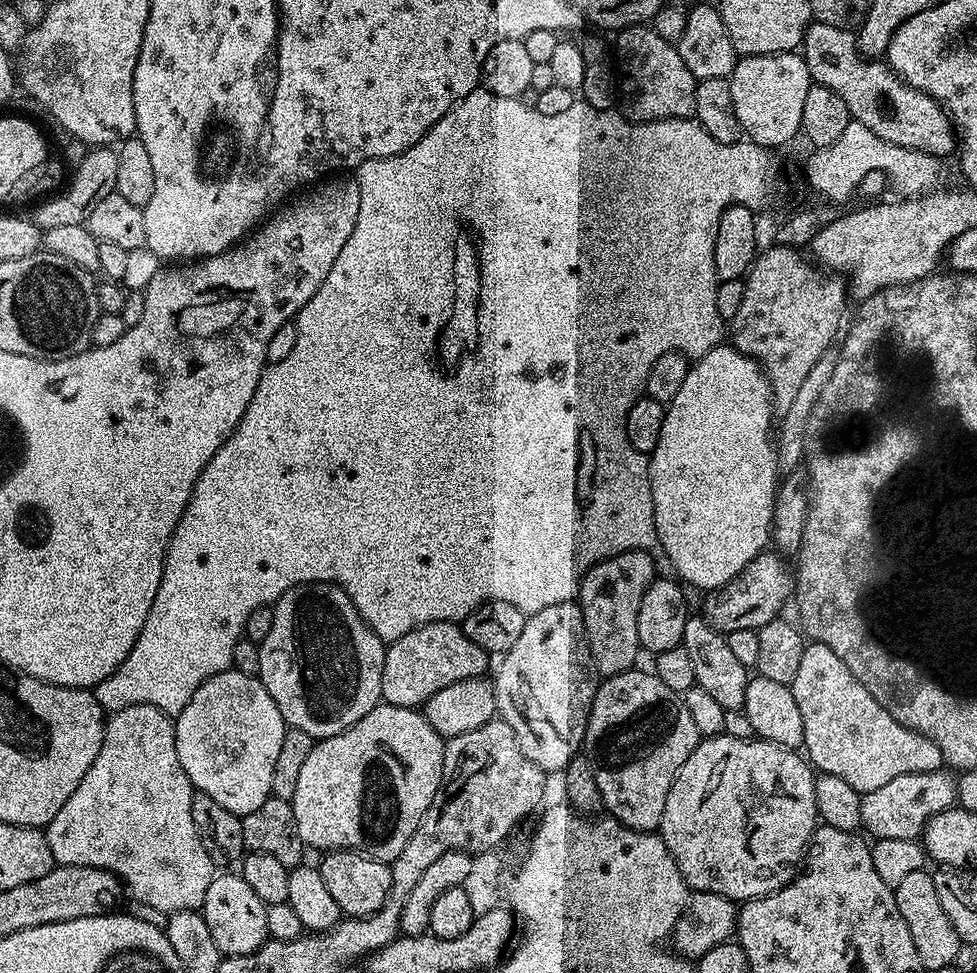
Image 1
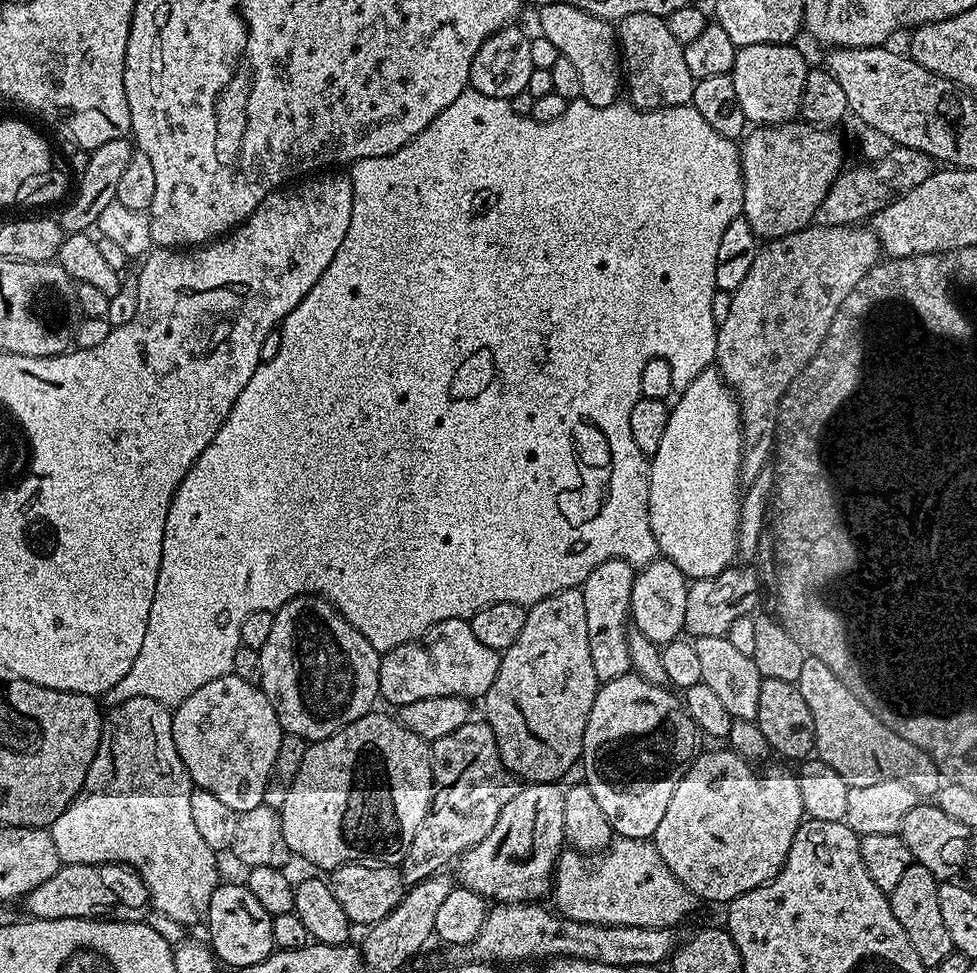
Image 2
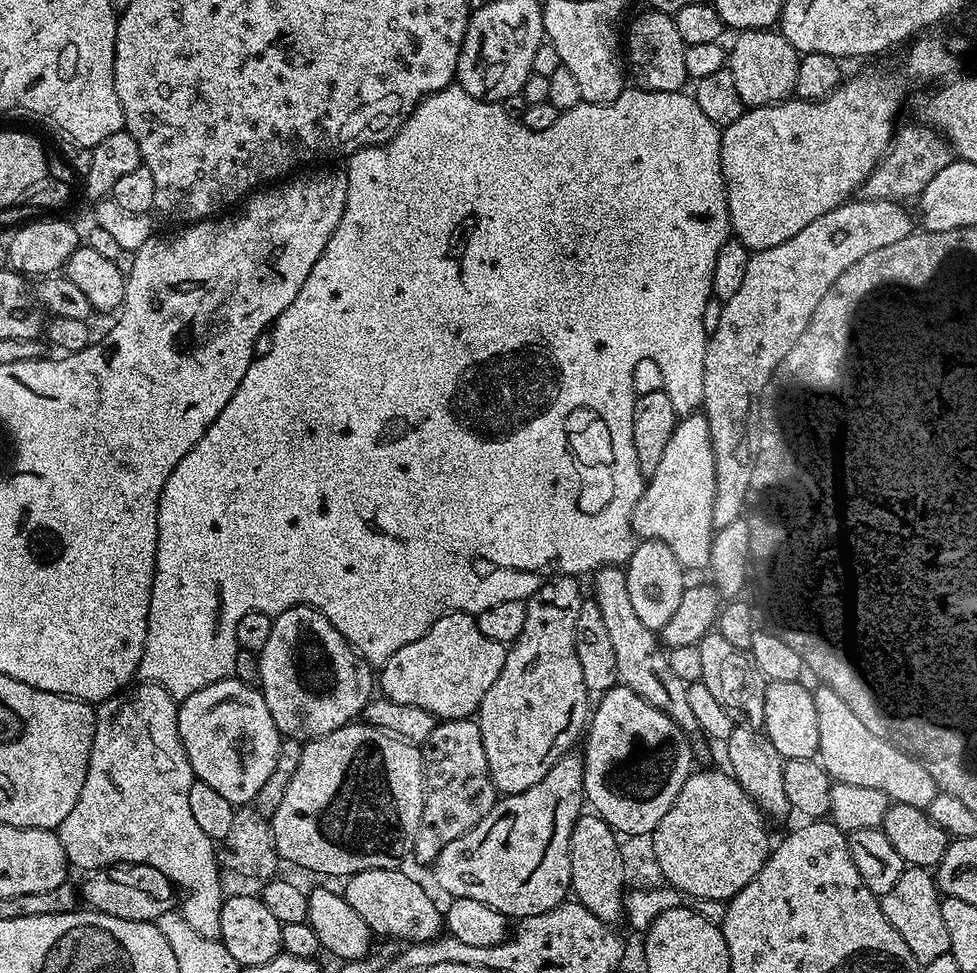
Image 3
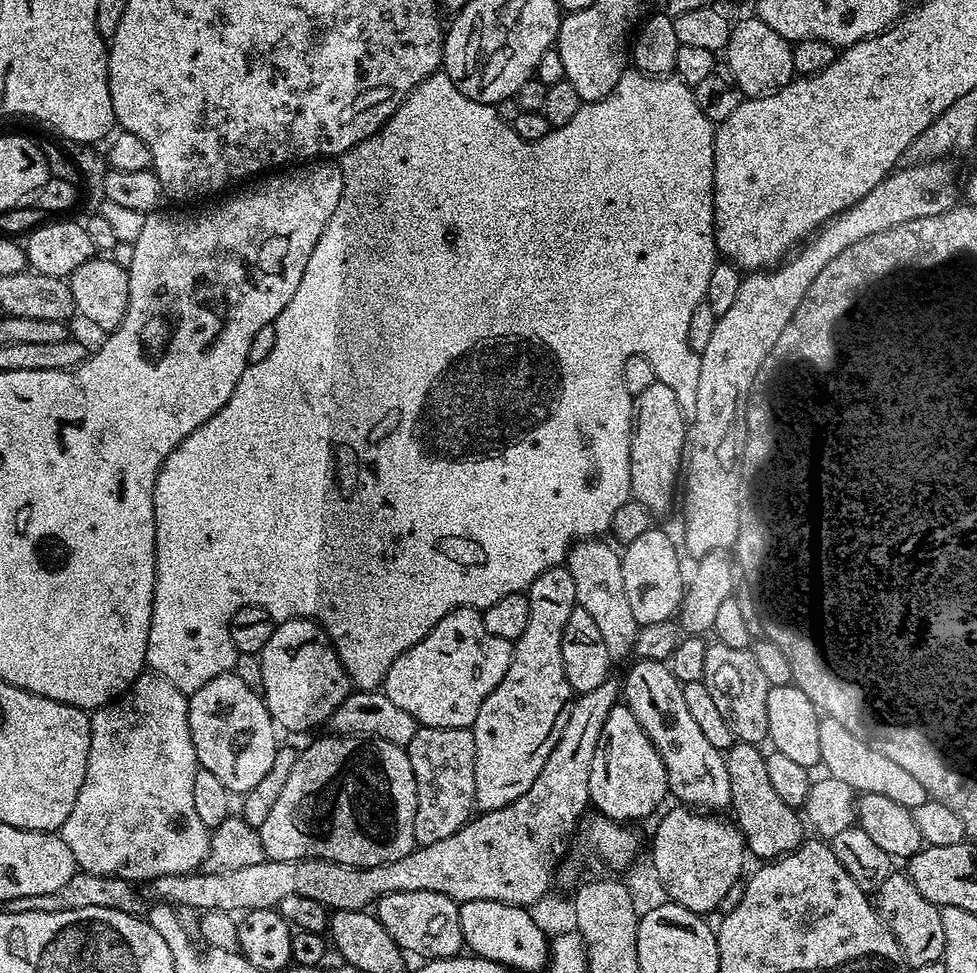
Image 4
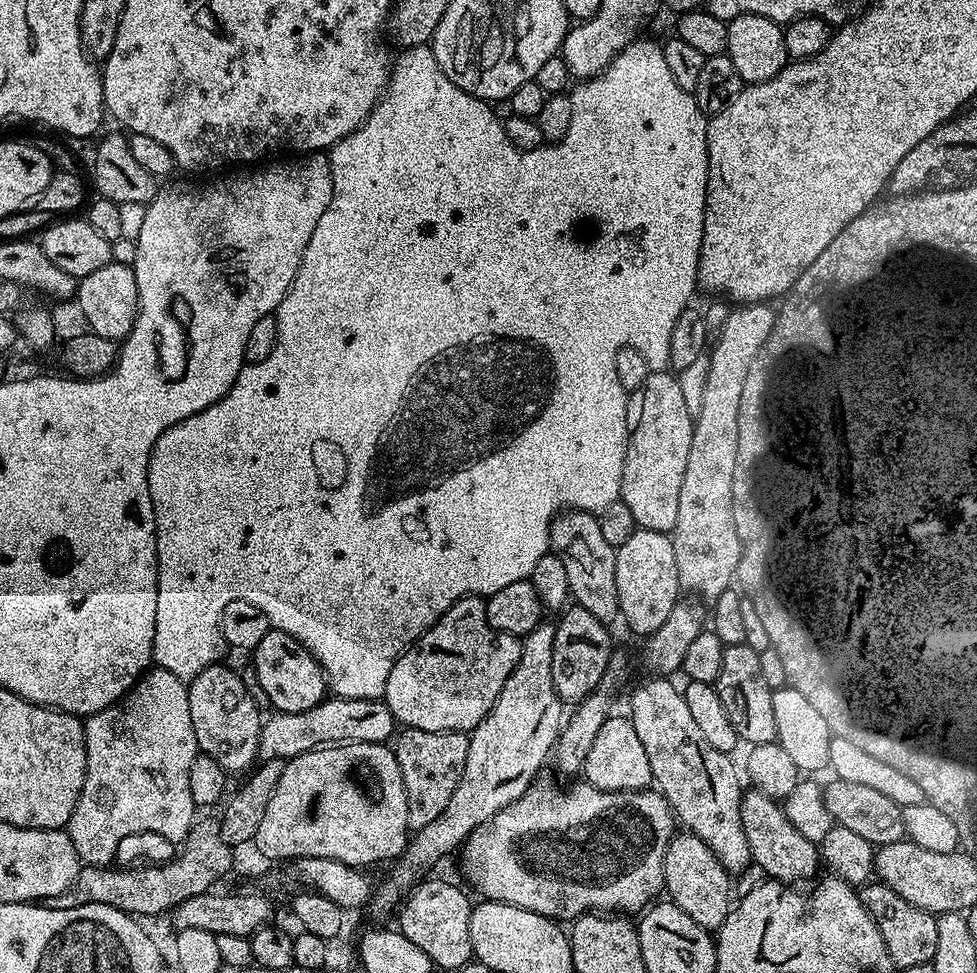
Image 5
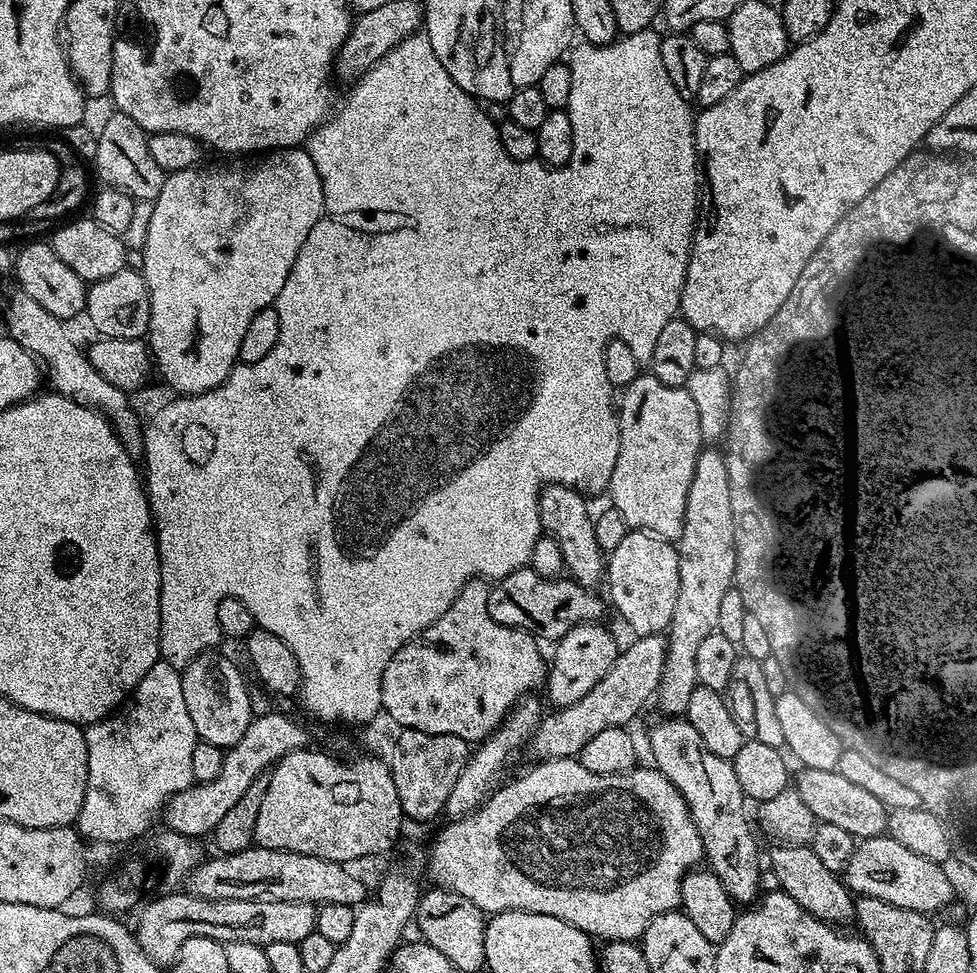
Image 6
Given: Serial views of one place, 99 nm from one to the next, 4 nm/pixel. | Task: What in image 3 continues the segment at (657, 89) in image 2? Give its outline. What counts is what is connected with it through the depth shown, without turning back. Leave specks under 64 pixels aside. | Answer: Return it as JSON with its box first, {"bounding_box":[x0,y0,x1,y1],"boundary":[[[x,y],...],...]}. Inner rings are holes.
{"bounding_box":[626,10,690,92],"boundary":[[[644,10],[641,16],[636,16],[626,28],[626,68],[637,85],[651,92],[678,92],[685,87],[684,83],[689,83],[690,77],[686,70],[685,45],[682,37],[678,35],[678,26],[674,26],[672,16],[667,12],[654,12]]]}

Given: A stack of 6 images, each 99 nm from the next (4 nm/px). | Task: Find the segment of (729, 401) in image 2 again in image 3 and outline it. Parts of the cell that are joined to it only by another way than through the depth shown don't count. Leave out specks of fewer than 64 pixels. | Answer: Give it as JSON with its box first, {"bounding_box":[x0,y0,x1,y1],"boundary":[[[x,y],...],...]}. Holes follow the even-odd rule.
{"bounding_box":[632,414,716,570],"boundary":[[[702,414],[688,416],[685,420],[683,417],[670,434],[670,442],[666,442],[666,450],[670,454],[670,464],[672,460],[672,472],[664,472],[665,470],[660,470],[647,477],[642,498],[638,498],[638,506],[634,506],[632,529],[634,529],[640,540],[657,540],[658,542],[666,542],[666,546],[670,546],[674,550],[674,558],[678,558],[678,562],[686,570],[700,568],[703,564],[705,567],[710,561],[710,552],[712,550],[712,538],[714,535],[714,525],[712,522],[712,519],[714,518],[714,486],[716,485],[716,455],[712,449],[712,439],[710,438],[710,430],[708,429],[708,419]]]}

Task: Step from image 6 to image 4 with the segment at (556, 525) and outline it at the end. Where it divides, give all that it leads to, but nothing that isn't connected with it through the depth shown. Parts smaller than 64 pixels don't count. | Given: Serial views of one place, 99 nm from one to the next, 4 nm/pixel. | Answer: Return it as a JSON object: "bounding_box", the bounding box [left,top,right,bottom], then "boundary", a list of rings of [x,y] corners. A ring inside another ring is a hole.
{"bounding_box":[566,538,640,662],"boundary":[[[600,538],[577,540],[568,550],[566,567],[570,574],[574,574],[574,594],[579,608],[586,610],[598,630],[602,639],[606,641],[606,650],[610,650],[613,662],[620,662],[629,655],[633,655],[636,647],[636,635],[640,629],[639,622],[634,618],[630,601],[626,598],[626,585],[622,578],[621,553],[615,552]]]}

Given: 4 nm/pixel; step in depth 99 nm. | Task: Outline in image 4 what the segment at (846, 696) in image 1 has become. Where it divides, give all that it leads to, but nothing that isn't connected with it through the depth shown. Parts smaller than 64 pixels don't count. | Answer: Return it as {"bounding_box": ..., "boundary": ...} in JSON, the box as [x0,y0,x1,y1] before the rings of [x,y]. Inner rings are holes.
{"bounding_box":[818,716,930,809],"boundary":[[[824,716],[818,726],[818,739],[822,745],[820,764],[825,768],[823,771],[841,782],[846,782],[856,794],[882,794],[910,809],[922,806],[922,802],[930,799],[926,786],[922,786],[922,782],[918,782],[914,774],[898,766],[898,762],[892,762],[879,748],[869,744],[861,736],[850,734],[850,730],[842,726],[842,722]]]}

